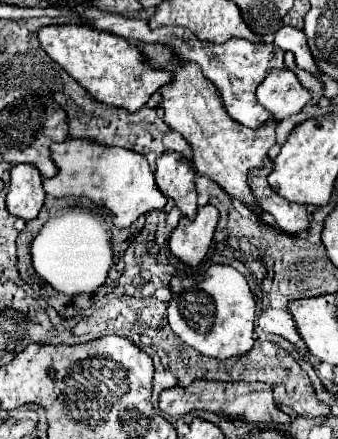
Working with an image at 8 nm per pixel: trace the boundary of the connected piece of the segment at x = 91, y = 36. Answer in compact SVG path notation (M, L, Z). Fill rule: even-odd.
M85 24L45 26L39 30L39 42L49 58L67 70L67 74L71 74L71 78L75 78L99 102L125 108L129 112L145 106L151 94L173 78L173 74L167 70L153 70L147 66L139 56L141 52L125 38L93 30Z

